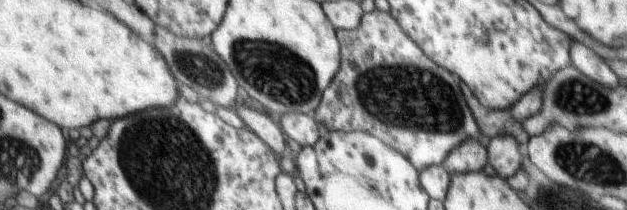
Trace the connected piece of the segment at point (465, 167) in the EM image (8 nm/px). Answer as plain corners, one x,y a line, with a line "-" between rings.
471,137
456,147
442,163
442,167
452,172
466,173
482,170
489,163
487,140

